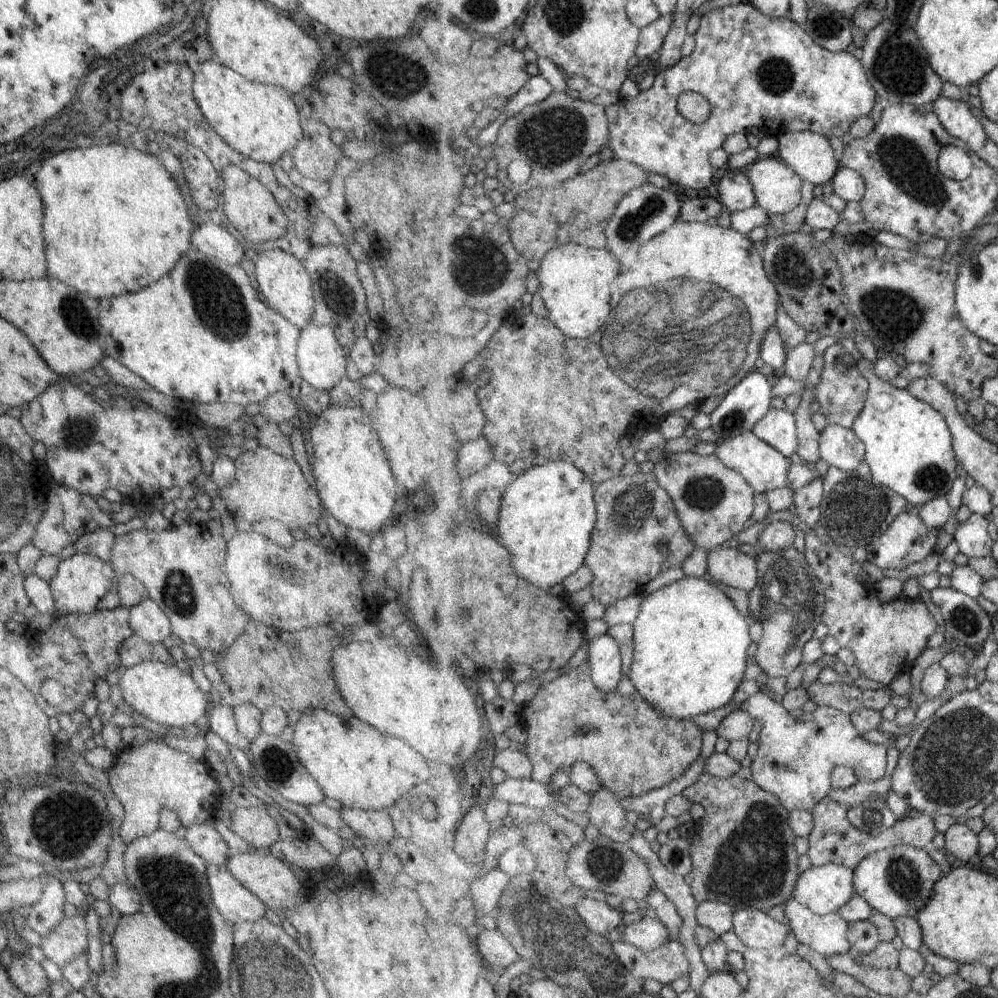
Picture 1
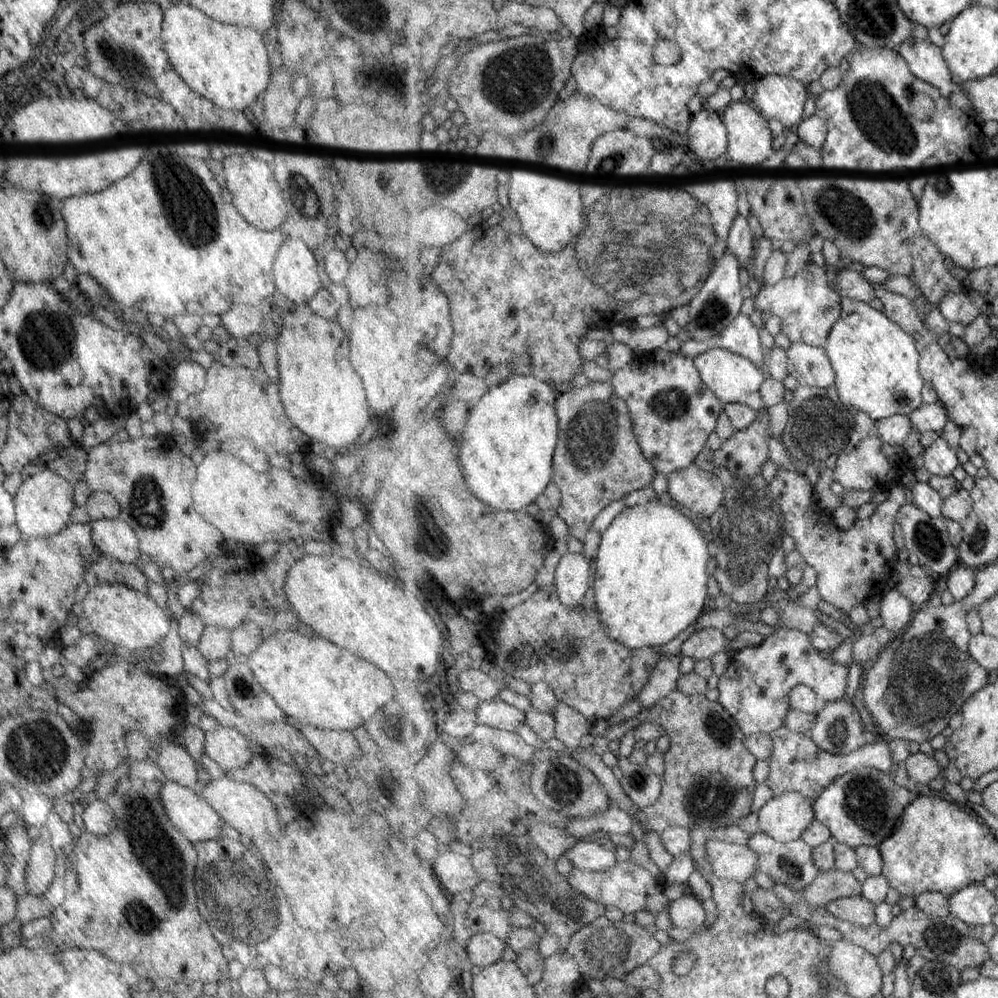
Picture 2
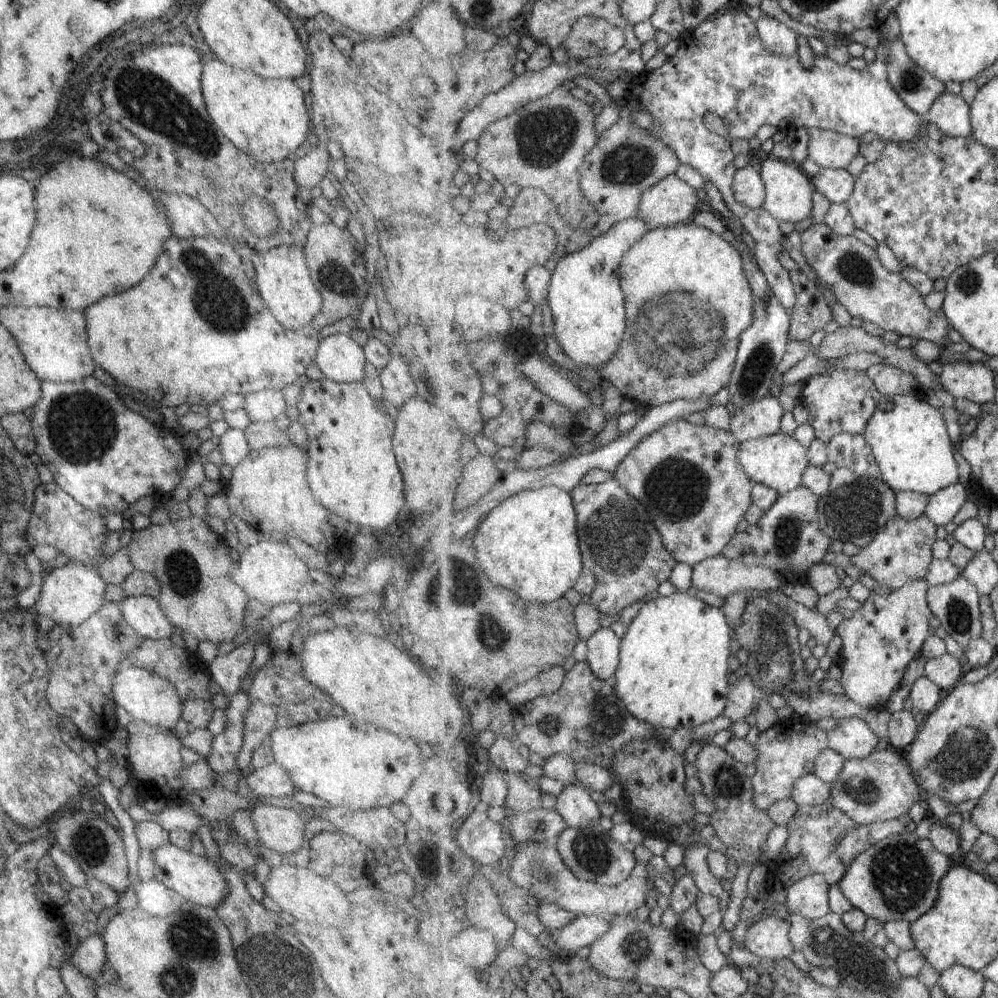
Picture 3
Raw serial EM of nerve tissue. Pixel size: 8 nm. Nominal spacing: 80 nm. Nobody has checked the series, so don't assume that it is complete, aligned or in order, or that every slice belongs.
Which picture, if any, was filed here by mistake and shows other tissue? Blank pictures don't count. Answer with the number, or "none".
none

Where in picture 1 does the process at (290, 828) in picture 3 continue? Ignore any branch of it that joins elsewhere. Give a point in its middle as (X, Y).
(255, 825)

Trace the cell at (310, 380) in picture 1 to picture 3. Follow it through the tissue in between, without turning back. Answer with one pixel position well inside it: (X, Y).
(337, 358)

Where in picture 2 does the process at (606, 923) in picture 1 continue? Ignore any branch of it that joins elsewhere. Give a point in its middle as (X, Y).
(555, 842)

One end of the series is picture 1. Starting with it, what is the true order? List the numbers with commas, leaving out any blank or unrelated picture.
1, 2, 3

